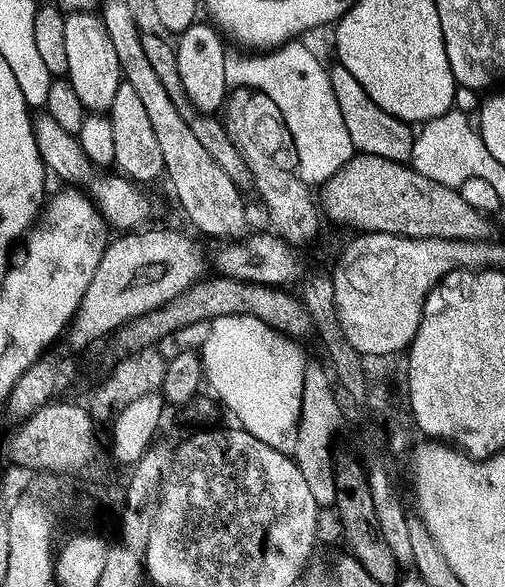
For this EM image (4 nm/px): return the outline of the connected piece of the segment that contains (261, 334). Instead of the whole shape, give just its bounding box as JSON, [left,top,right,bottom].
[202,315,306,454]

